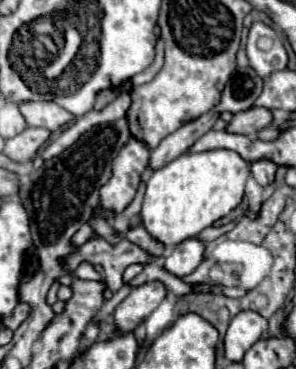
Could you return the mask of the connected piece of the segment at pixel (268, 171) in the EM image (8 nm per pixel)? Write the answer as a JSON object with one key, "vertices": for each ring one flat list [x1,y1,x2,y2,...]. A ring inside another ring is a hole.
{"vertices":[[262,158,262,160,256,160,256,162,250,164,252,176,254,176,256,182,262,184,262,186,266,186,266,184,270,184,270,182,274,180,276,168,278,168,278,166,276,166,272,160,268,160,268,158]]}

